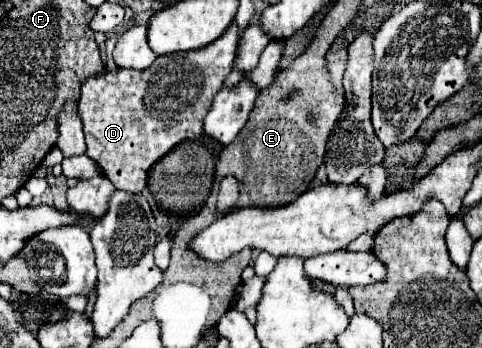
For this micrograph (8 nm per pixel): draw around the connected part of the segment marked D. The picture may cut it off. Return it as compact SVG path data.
M232 22L228 30L220 38L216 38L216 42L200 50L158 56L148 70L136 72L128 68L118 68L114 72L106 72L104 76L86 78L78 102L78 116L82 118L86 146L88 146L86 154L102 168L104 176L116 188L128 192L140 192L146 186L148 170L154 162L158 162L182 140L196 140L202 136L204 116L208 114L208 108L212 106L212 100L218 94L218 90L224 86L226 76L232 72L232 62L236 58L236 44L238 44L238 24Z

